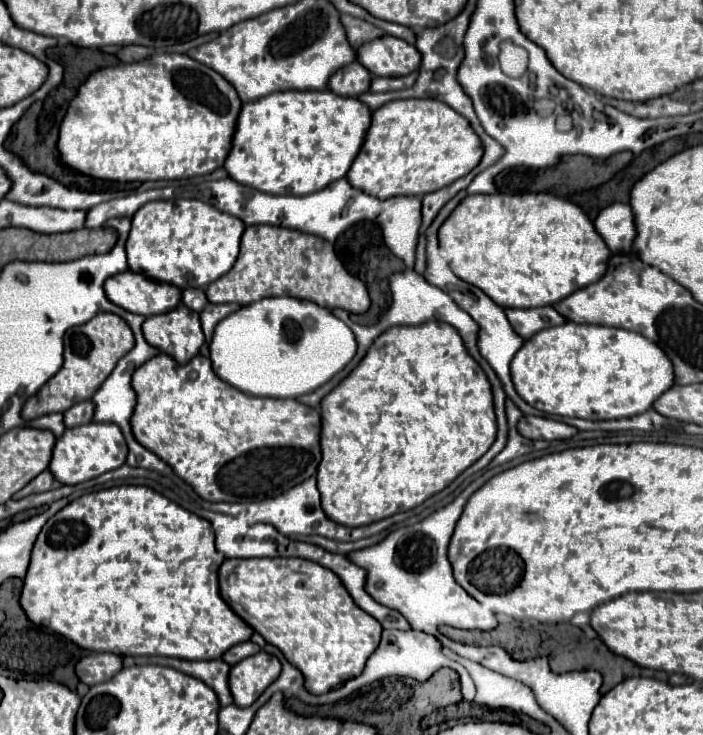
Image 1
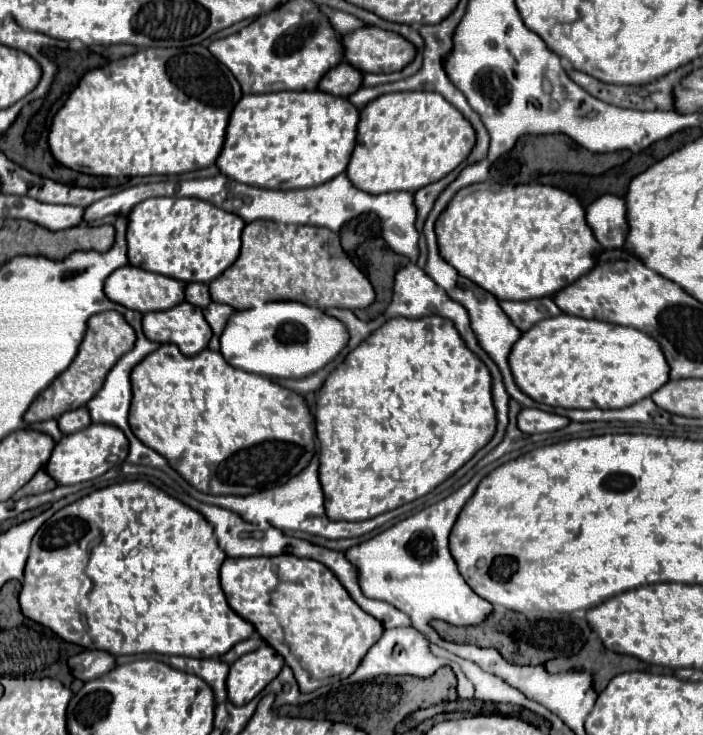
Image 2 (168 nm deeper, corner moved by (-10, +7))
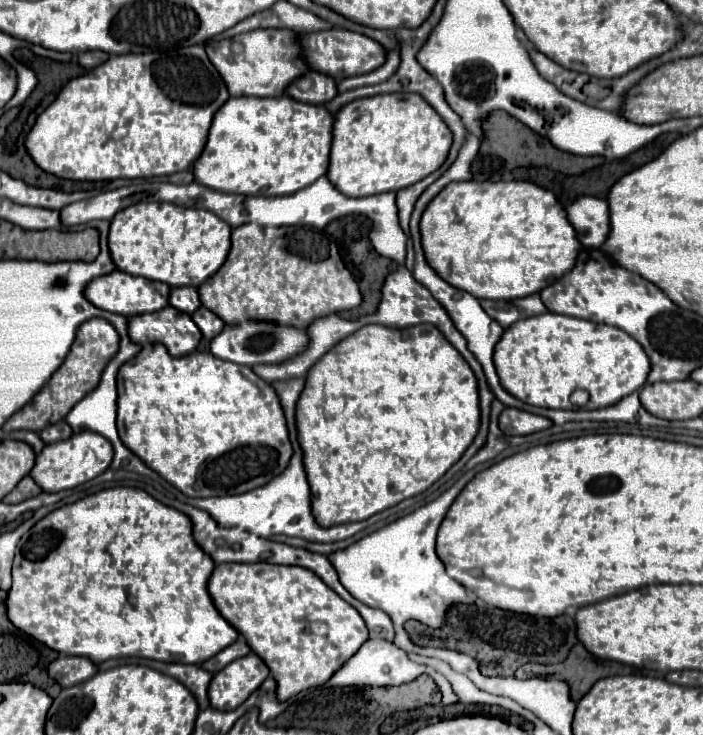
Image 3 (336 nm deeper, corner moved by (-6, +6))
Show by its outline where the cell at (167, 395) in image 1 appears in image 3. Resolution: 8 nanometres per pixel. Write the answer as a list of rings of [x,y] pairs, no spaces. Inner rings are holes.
[[[146,344],[142,346],[140,354],[136,354],[136,358],[132,358],[130,362],[126,362],[120,370],[118,370],[118,434],[122,438],[122,442],[136,454],[140,456],[152,470],[156,470],[164,480],[168,480],[170,484],[174,484],[182,494],[190,496],[190,498],[208,498],[208,496],[228,496],[228,494],[244,494],[250,492],[254,488],[260,488],[264,484],[268,484],[272,478],[280,476],[294,450],[292,450],[292,442],[288,436],[288,426],[286,426],[286,418],[284,418],[284,410],[280,404],[280,398],[276,394],[276,390],[264,382],[262,378],[258,378],[252,368],[248,366],[236,366],[232,362],[224,362],[220,358],[216,358],[210,352],[192,352],[180,358],[172,358],[168,354],[168,350],[162,344]]]

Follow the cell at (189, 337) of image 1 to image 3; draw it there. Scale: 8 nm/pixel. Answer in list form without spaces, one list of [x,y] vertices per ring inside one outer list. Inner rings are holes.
[[[166,306],[160,312],[132,316],[128,320],[128,334],[136,344],[164,344],[172,356],[194,352],[202,338],[190,314],[184,314],[172,306]]]

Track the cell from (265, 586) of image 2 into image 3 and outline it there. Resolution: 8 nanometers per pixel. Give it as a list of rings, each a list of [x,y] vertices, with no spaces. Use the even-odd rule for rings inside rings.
[[[218,564],[208,580],[210,596],[218,612],[244,634],[252,650],[268,662],[272,676],[278,682],[278,698],[288,700],[290,696],[308,688],[328,682],[346,660],[350,660],[360,646],[368,640],[366,622],[358,610],[348,606],[334,590],[330,590],[312,570],[300,566],[282,564]]]

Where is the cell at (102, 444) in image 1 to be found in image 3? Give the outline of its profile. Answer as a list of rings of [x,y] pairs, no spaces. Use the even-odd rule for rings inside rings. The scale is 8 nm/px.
[[[86,430],[86,432],[74,434],[68,440],[46,444],[46,448],[36,458],[36,464],[30,470],[30,476],[34,478],[36,484],[42,486],[44,492],[60,492],[96,478],[110,466],[112,458],[114,458],[112,444],[102,434]]]

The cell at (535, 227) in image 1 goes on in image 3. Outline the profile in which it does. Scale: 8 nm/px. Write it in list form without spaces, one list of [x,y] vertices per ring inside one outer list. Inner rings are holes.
[[[452,182],[424,210],[422,248],[442,278],[476,298],[516,300],[556,282],[576,266],[582,244],[558,198],[532,182]]]

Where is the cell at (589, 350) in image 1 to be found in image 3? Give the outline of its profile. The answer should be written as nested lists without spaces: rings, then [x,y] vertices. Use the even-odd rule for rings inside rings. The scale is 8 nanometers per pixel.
[[[554,312],[532,316],[526,318],[526,322],[516,322],[516,326],[510,326],[496,344],[494,364],[504,390],[508,390],[512,396],[532,406],[562,408],[562,410],[572,410],[568,398],[576,388],[582,388],[590,394],[590,402],[586,408],[612,406],[622,398],[630,396],[632,392],[640,390],[650,374],[650,360],[644,348],[624,330],[608,324],[594,324],[582,318],[558,316]]]

